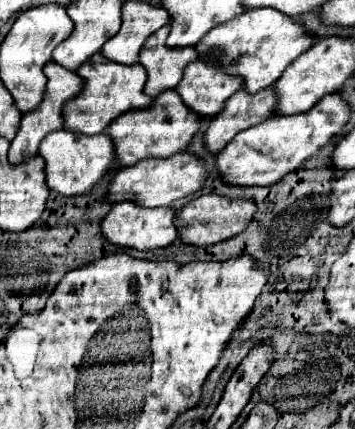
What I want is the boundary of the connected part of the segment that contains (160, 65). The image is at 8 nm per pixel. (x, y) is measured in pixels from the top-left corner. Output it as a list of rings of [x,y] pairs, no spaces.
[[[164,25],[154,35],[150,35],[150,41],[146,41],[140,51],[140,63],[148,71],[146,93],[152,97],[158,97],[166,89],[174,89],[182,81],[186,65],[198,59],[194,47],[170,49],[166,45],[168,35],[170,35],[170,25]]]

